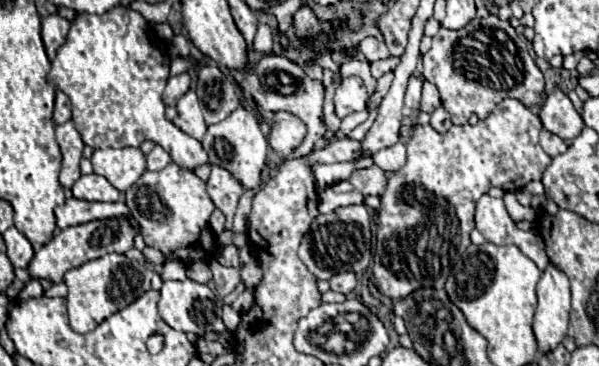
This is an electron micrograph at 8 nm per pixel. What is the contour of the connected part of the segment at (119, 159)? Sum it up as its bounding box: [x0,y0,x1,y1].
[91,148,145,192]

